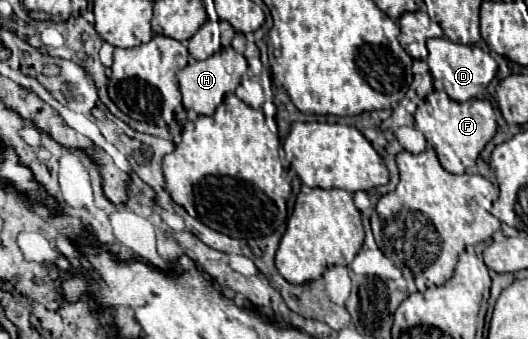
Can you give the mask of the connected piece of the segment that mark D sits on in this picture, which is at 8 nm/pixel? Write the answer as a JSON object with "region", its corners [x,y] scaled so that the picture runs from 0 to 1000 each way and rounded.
{"region":[[[816,112],[809,118],[809,147],[813,147],[813,201],[820,230],[835,236],[843,271],[866,301],[900,289],[911,265],[922,260],[922,248],[941,218],[941,183],[934,177],[934,165],[915,153],[903,136],[862,130],[862,124],[850,124],[847,112]]]}

